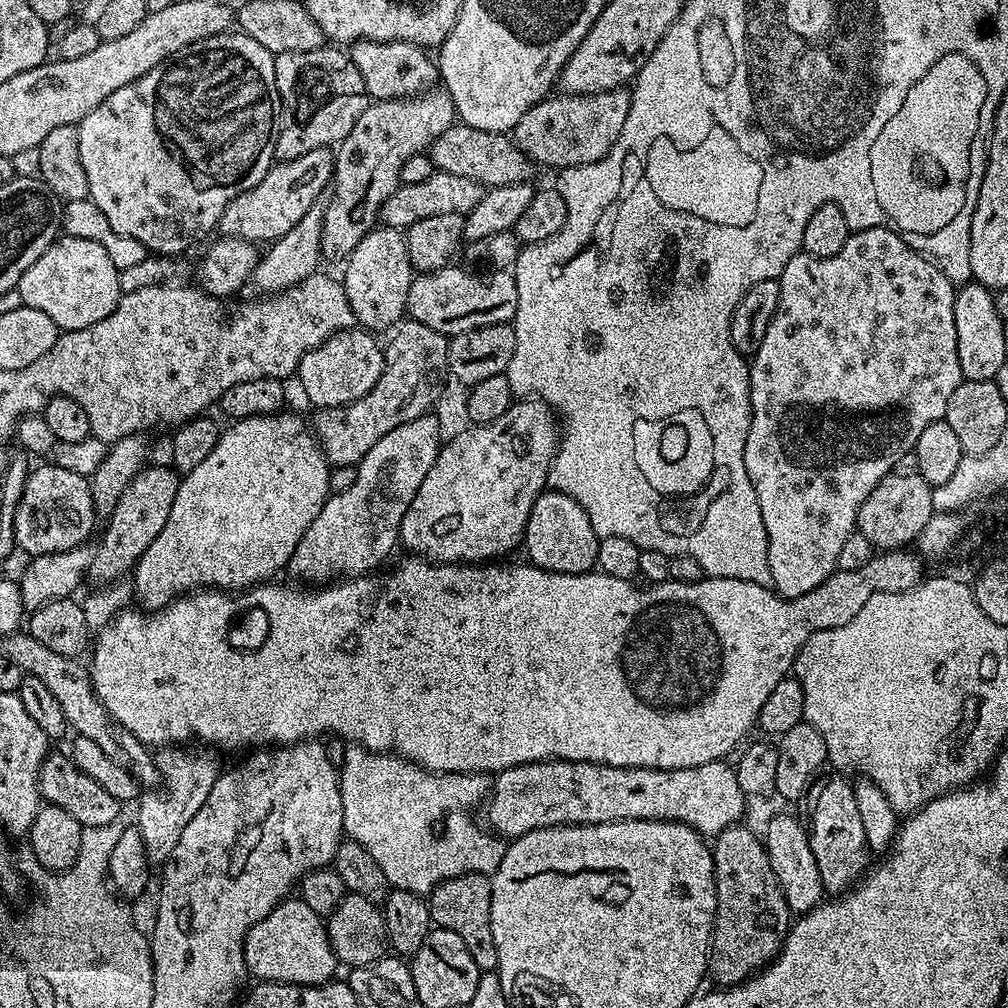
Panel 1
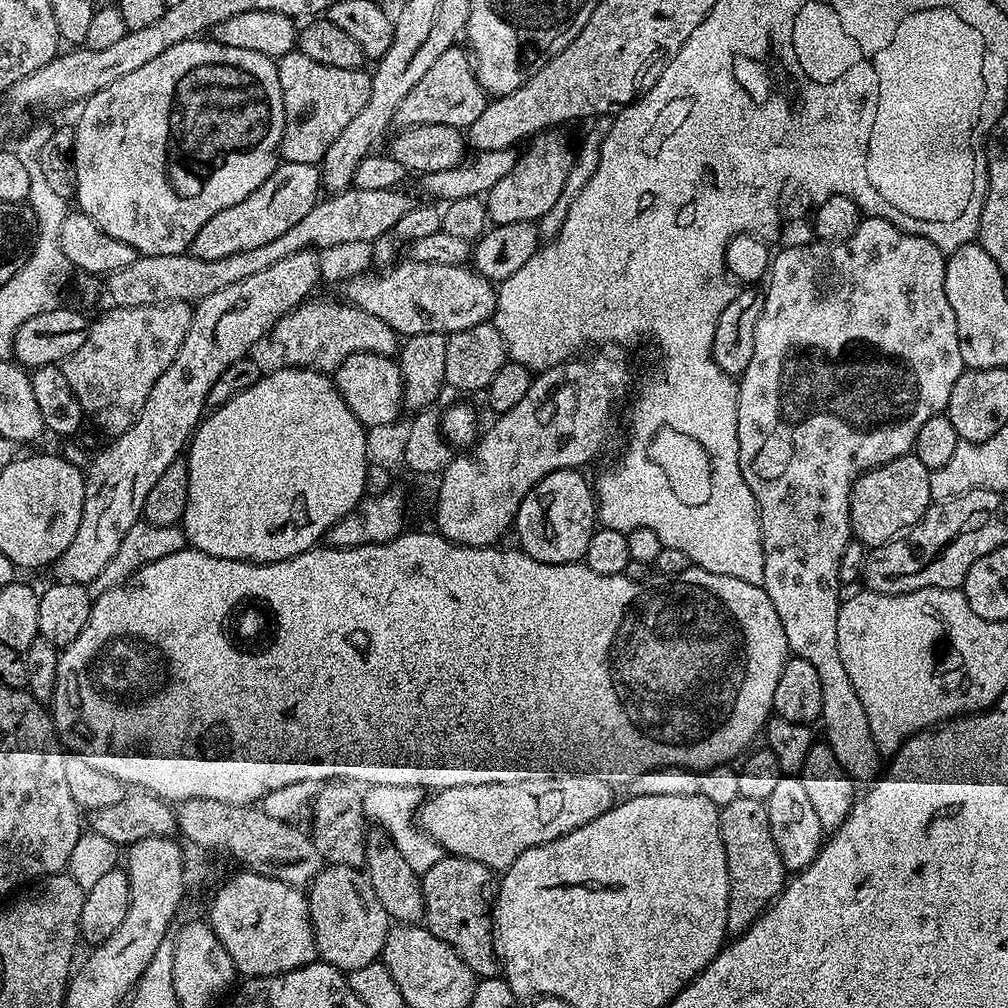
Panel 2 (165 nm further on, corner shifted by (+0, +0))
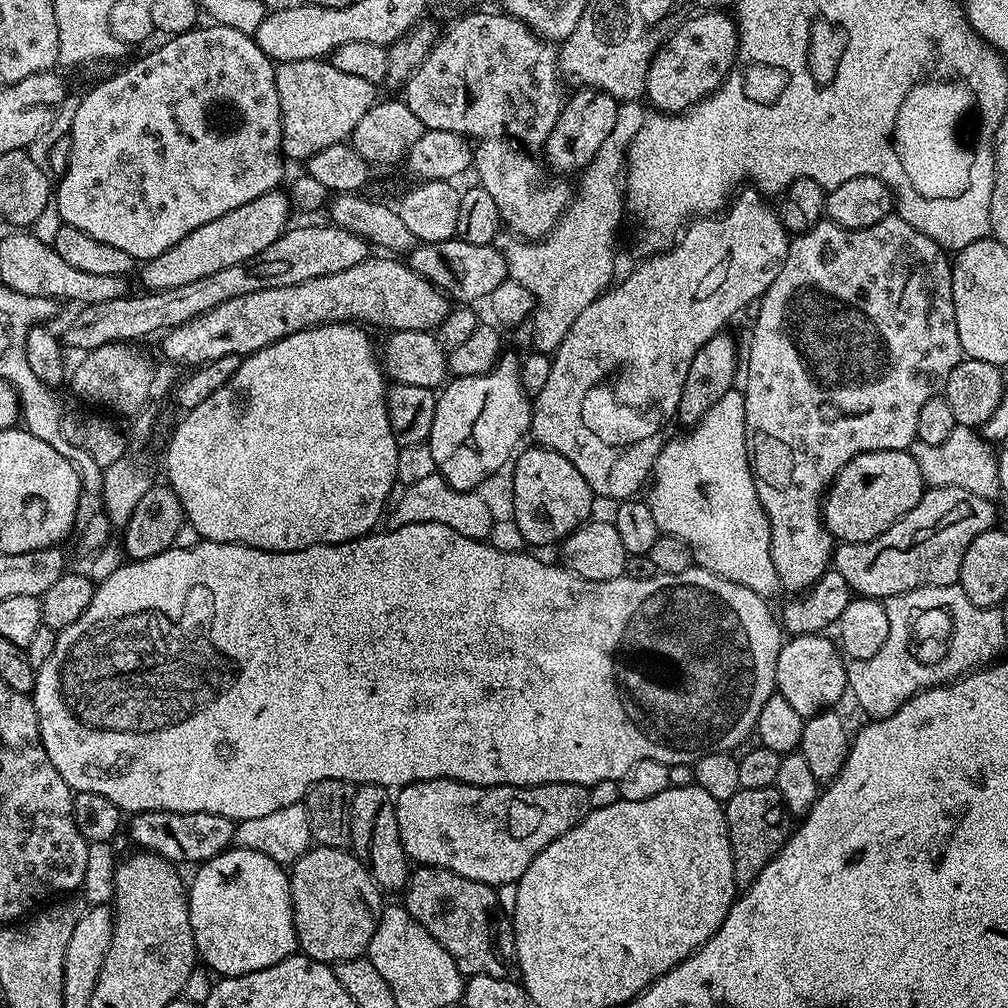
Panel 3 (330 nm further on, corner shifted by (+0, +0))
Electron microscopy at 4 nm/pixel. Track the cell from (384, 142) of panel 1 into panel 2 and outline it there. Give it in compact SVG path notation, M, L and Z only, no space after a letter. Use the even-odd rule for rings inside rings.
M453 46L446 50L446 54L441 54L434 66L430 66L426 75L414 85L414 90L402 98L395 119L401 129L413 128L415 124L455 124L464 130L474 122L474 118L478 118L478 114L482 114L490 100L476 77L473 57L461 48Z

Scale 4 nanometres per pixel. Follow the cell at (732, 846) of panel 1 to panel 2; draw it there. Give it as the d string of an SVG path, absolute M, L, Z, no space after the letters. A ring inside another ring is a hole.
M741 796L734 798L734 802L720 808L720 829L722 830L722 846L726 850L728 885L730 886L726 922L729 933L739 934L745 932L780 895L786 883L786 869L778 854L778 846L774 846L774 834L770 834L770 814L765 801Z

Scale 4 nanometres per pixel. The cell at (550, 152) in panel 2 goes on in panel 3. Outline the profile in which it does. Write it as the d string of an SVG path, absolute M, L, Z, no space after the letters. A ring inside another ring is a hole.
M580 86L573 92L576 93L567 97L558 122L554 122L554 130L544 143L543 155L546 157L547 167L549 164L556 174L583 173L598 150L602 150L602 142L606 142L610 130L614 130L614 118L618 118L620 109L620 104L614 97L597 88Z

